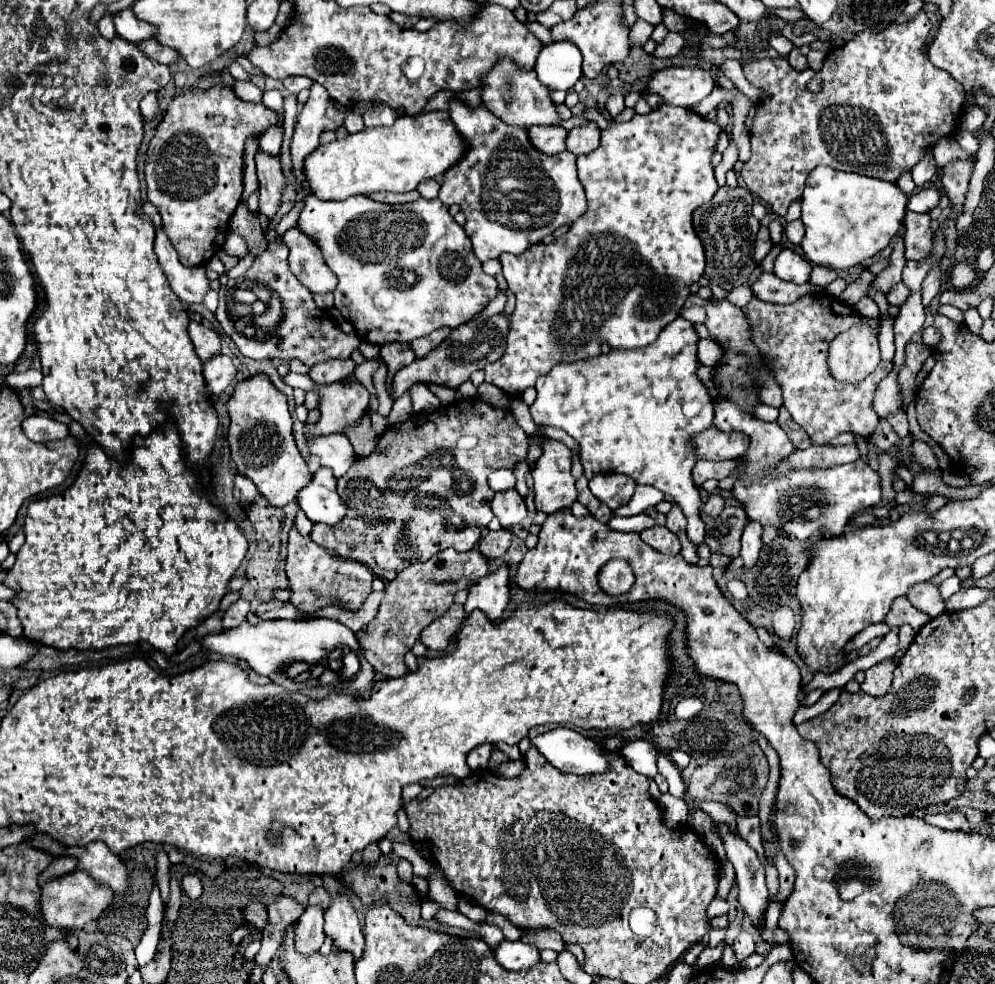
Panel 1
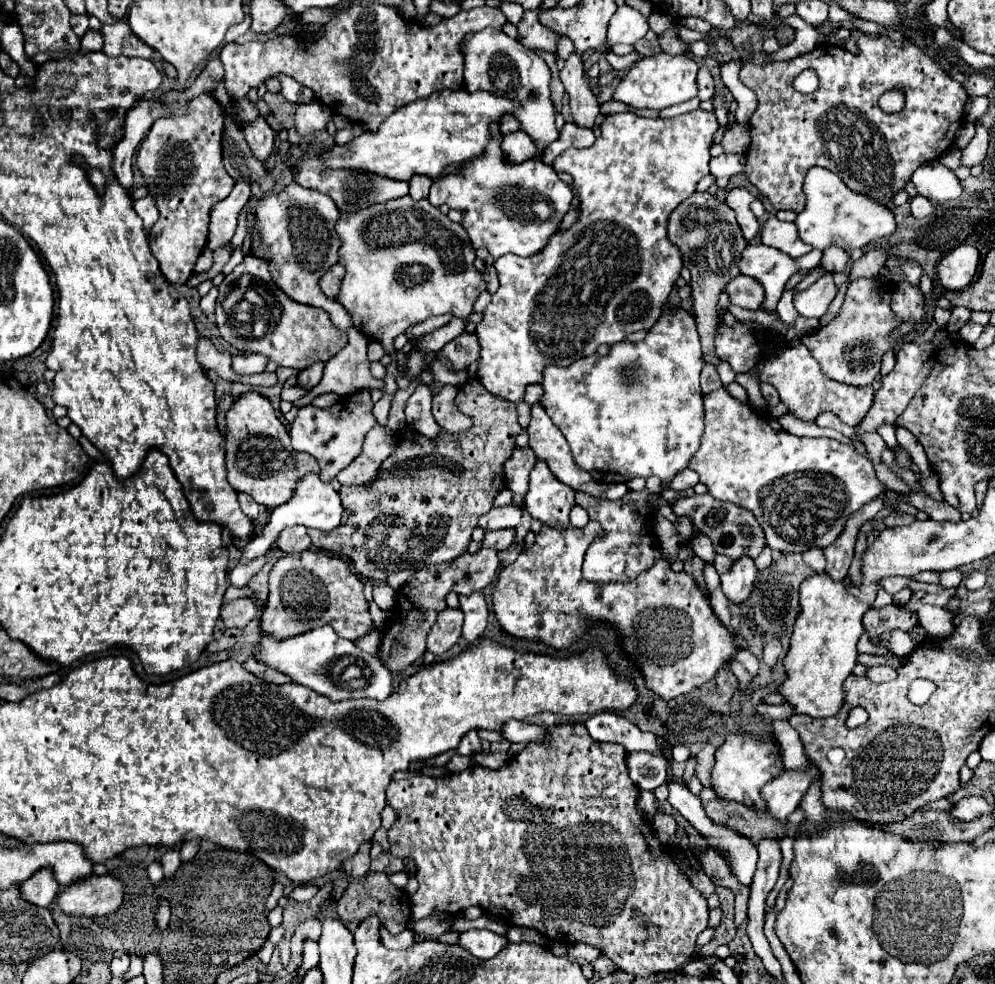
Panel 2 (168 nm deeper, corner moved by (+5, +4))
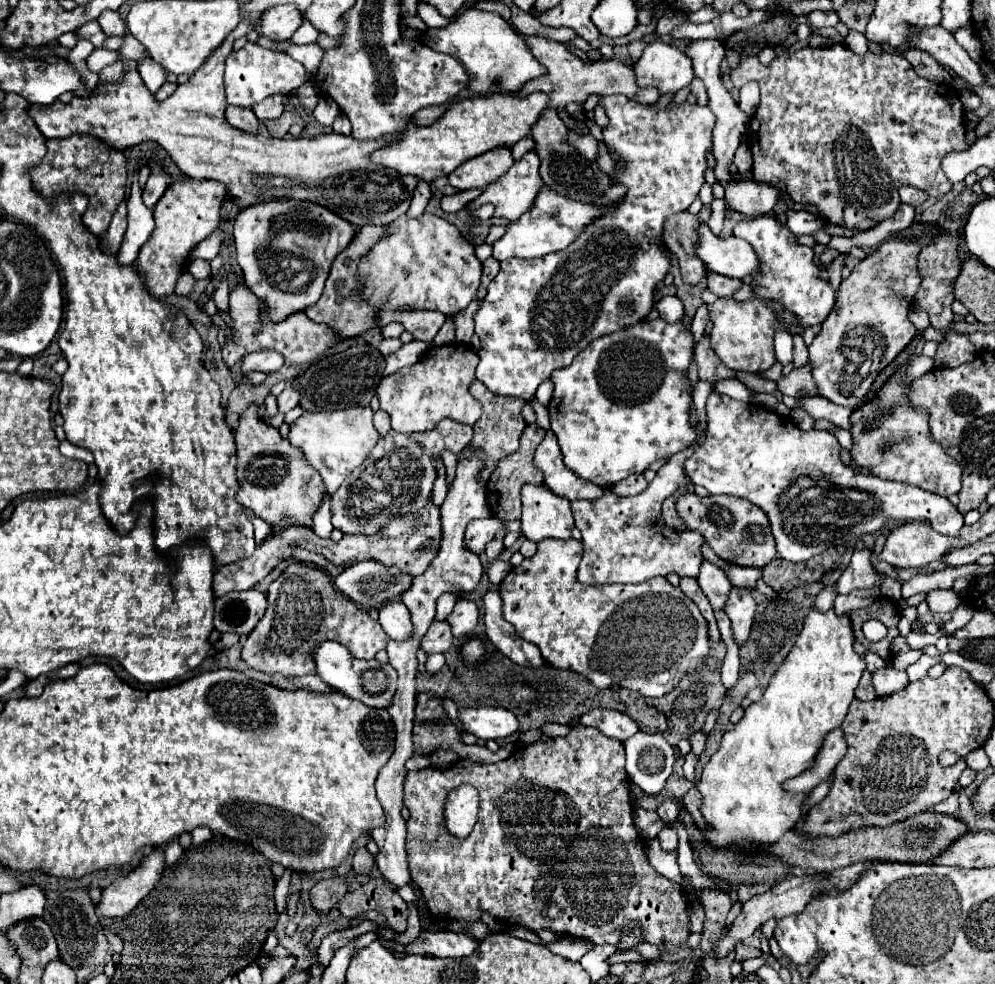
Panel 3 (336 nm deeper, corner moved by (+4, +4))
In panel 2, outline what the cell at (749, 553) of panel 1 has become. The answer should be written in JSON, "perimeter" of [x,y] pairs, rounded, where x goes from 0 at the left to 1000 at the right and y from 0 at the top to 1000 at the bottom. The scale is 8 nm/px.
{"perimeter":[[[741,569],[737,577],[725,585],[725,600],[737,614],[745,614],[757,602],[761,589],[761,577],[757,569]]]}

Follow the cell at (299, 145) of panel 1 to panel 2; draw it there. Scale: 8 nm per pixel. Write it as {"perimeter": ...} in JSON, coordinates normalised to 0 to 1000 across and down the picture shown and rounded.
{"perimeter":[[[288,187],[286,193],[270,197],[268,203],[260,203],[256,209],[256,228],[252,232],[252,258],[258,262],[264,262],[270,266],[270,274],[274,280],[274,287],[296,307],[301,309],[309,309],[309,311],[319,311],[325,313],[335,329],[341,335],[351,335],[355,331],[353,321],[347,317],[347,313],[337,307],[337,305],[327,305],[327,299],[321,293],[321,285],[323,280],[335,270],[339,268],[339,256],[343,250],[343,242],[337,236],[337,228],[341,226],[341,213],[335,207],[335,203],[331,203],[331,199],[323,197],[323,195],[311,195],[309,191],[303,191],[301,187]]]}

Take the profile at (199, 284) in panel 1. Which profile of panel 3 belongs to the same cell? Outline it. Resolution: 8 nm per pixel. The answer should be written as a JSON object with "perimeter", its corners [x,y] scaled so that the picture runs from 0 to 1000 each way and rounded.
{"perimeter":[[[151,167],[151,171],[153,171],[153,177],[151,177],[151,181],[147,185],[147,191],[143,195],[143,203],[145,203],[145,207],[149,211],[155,211],[157,205],[163,201],[165,193],[171,189],[173,183],[161,173],[159,167]]]}

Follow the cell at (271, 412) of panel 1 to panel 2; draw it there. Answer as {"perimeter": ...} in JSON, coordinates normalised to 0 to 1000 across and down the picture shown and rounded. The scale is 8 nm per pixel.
{"perimeter":[[[250,398],[238,404],[228,419],[228,441],[226,441],[226,455],[228,455],[228,478],[230,478],[230,492],[236,500],[250,502],[258,512],[274,518],[286,512],[301,492],[301,488],[317,480],[321,482],[321,472],[305,459],[298,459],[292,453],[292,445],[288,435],[276,423],[272,409],[258,400]]]}

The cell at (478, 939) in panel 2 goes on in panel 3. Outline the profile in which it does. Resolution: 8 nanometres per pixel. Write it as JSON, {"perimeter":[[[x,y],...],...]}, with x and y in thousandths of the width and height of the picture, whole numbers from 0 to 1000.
{"perimeter":[[[440,947],[440,949],[422,949],[422,953],[414,959],[410,959],[412,970],[434,970],[442,974],[462,974],[472,972],[480,965],[482,955],[472,953],[468,949],[458,947]]]}

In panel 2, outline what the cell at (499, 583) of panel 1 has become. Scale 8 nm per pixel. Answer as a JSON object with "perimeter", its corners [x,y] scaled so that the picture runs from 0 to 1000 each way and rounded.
{"perimeter":[[[475,602],[473,606],[461,606],[461,618],[467,624],[467,634],[465,634],[465,648],[469,652],[477,652],[487,636],[489,636],[489,612],[483,602]]]}

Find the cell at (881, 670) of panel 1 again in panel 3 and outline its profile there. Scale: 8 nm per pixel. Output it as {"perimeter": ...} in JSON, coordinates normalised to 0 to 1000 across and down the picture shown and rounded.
{"perimeter":[[[886,679],[876,685],[876,695],[880,701],[880,707],[892,707],[903,701],[907,701],[913,693],[911,683],[905,683],[901,679]]]}

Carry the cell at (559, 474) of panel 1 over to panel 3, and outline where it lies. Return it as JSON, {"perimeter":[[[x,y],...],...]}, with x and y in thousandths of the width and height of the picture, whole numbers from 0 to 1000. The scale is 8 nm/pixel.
{"perimeter":[[[527,492],[525,496],[525,543],[531,549],[573,547],[577,524],[573,510],[553,500],[549,492]]]}

